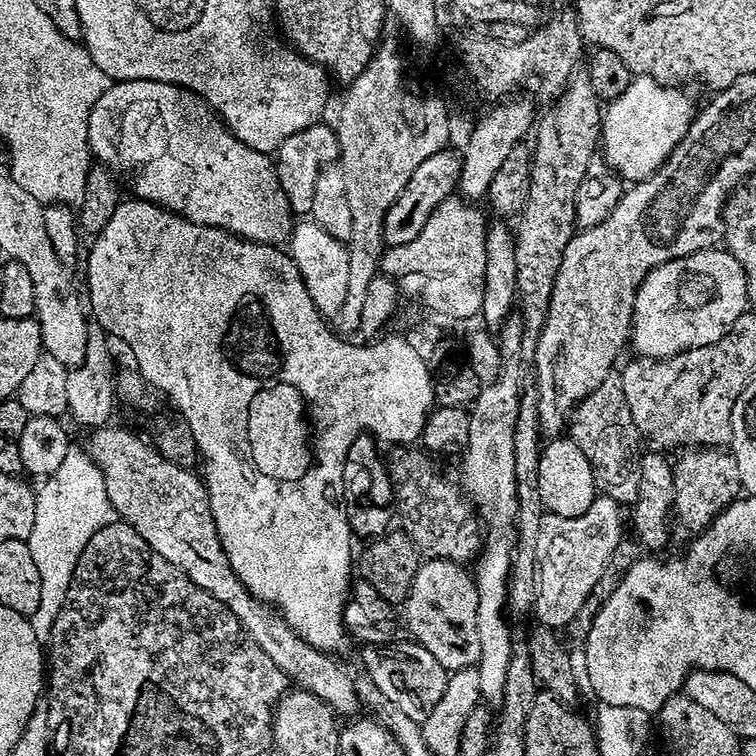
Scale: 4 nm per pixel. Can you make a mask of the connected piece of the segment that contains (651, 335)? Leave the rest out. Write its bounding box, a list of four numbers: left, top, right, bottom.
[630,250,741,361]

